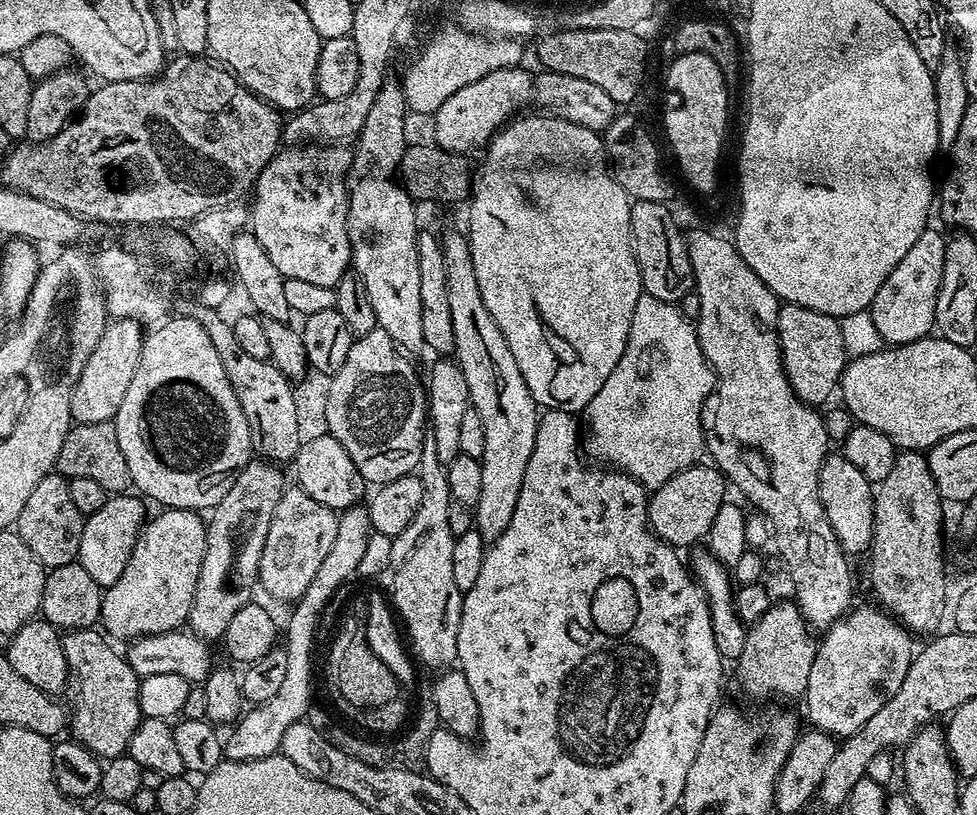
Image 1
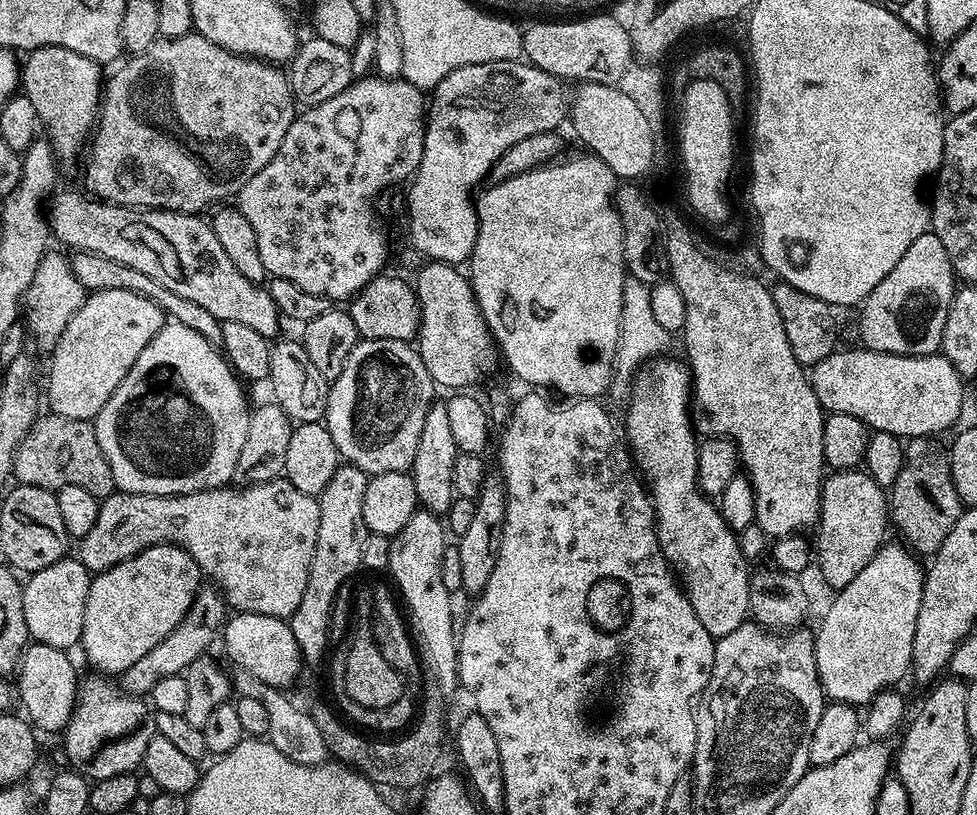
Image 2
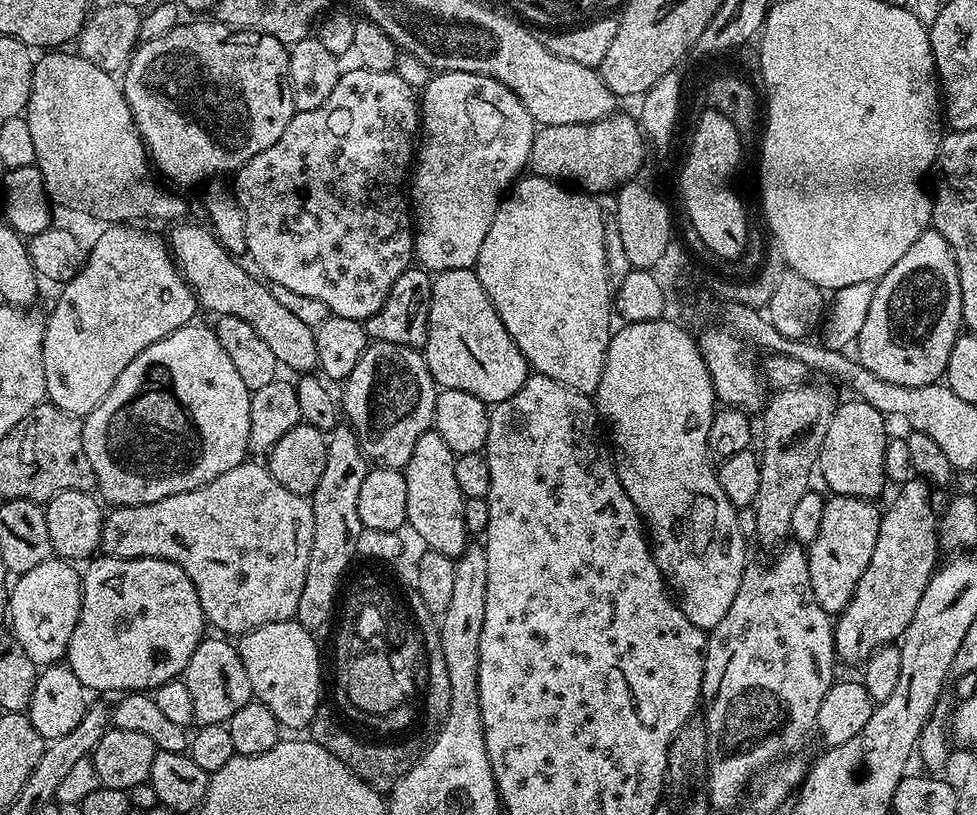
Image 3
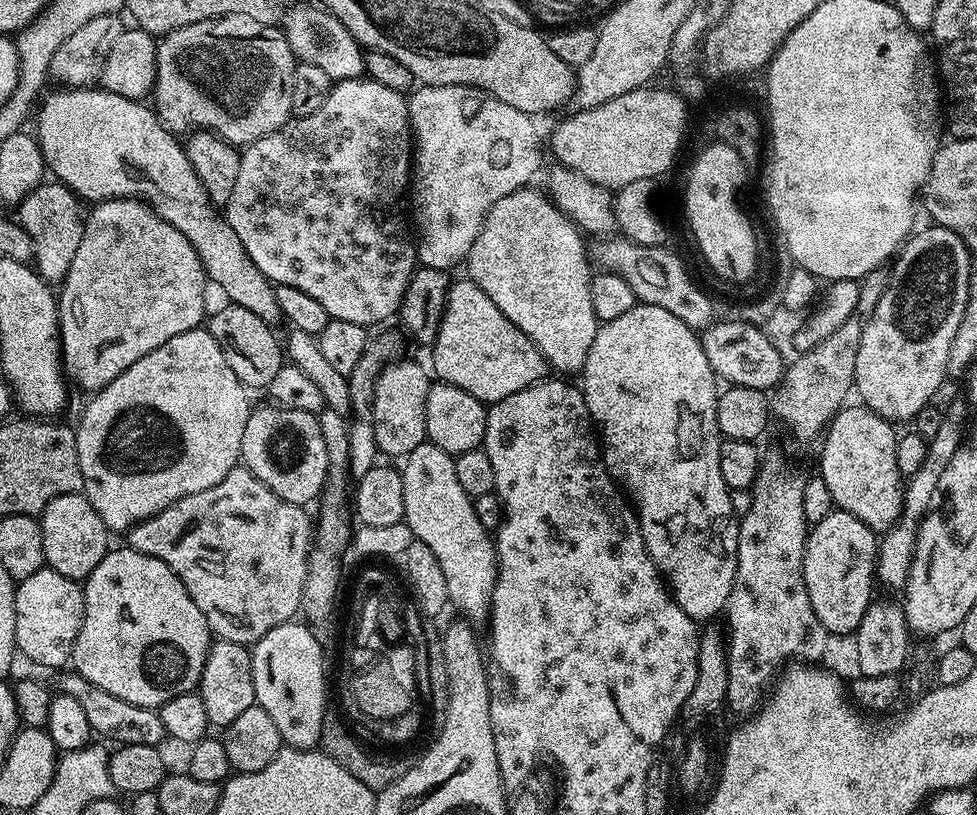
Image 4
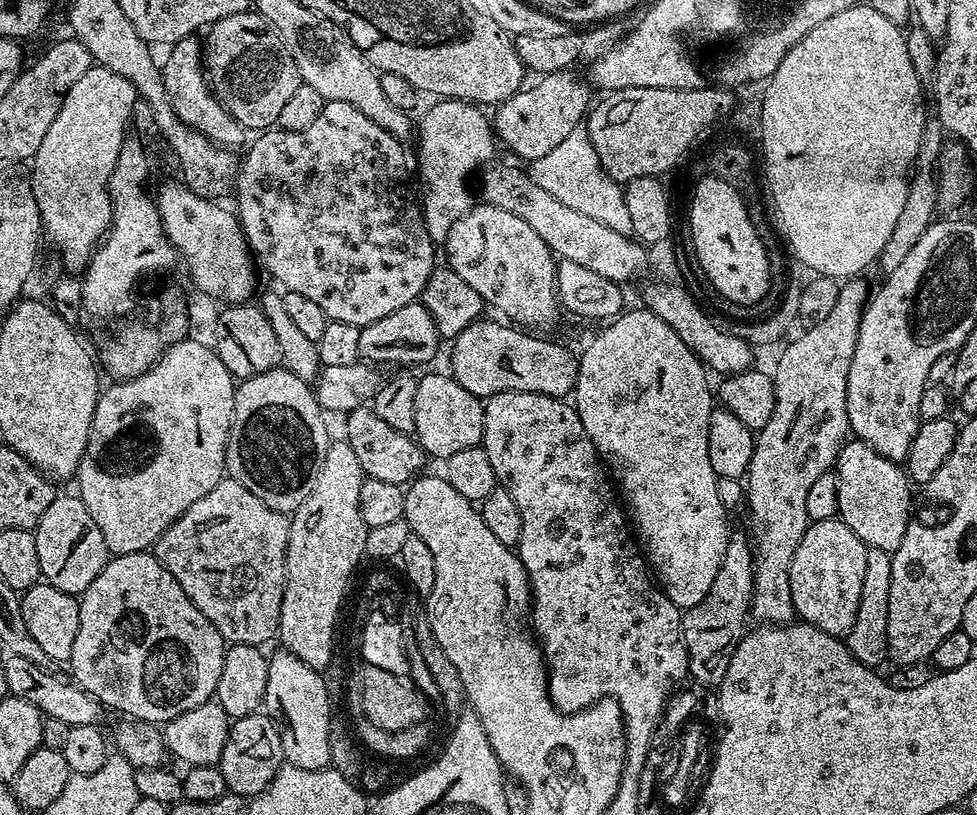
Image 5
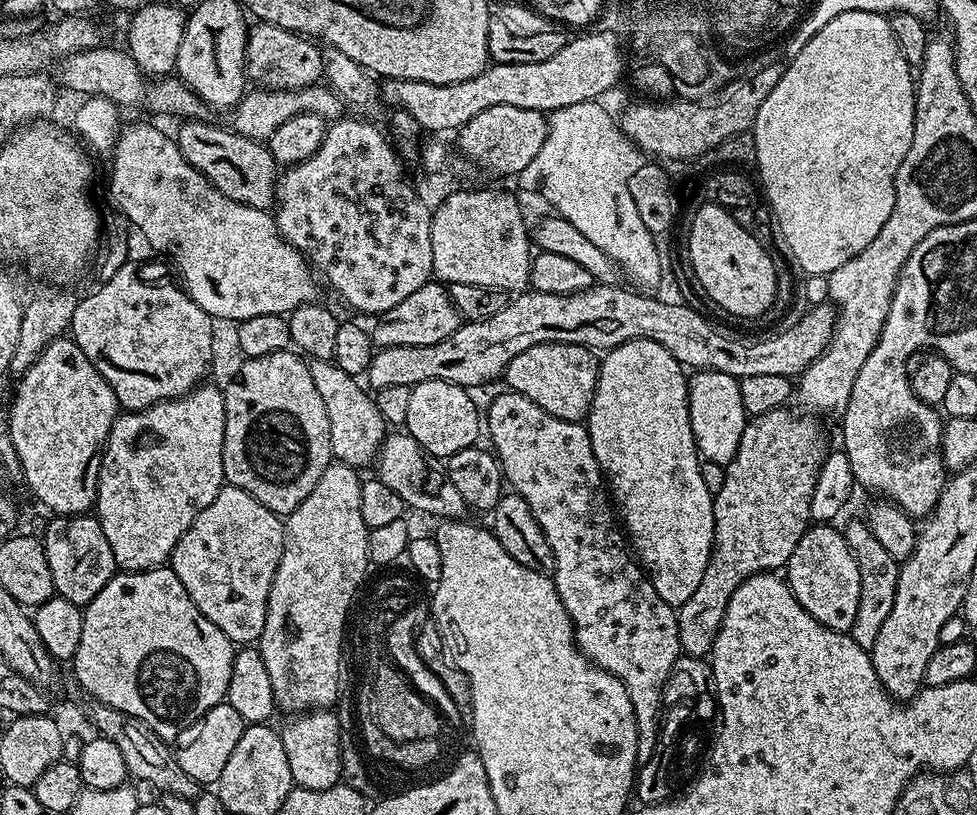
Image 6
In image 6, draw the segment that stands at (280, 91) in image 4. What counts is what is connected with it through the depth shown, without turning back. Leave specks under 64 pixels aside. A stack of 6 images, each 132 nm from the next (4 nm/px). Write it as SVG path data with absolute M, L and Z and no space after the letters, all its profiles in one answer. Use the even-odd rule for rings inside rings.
M256 22L248 29L248 44L244 48L244 70L253 85L264 90L294 90L311 88L321 83L325 57L309 37L299 32L288 32L273 24Z

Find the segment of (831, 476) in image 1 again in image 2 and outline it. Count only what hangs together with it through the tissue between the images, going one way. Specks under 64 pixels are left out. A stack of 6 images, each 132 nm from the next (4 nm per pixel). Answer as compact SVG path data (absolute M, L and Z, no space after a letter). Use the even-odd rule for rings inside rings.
M845 468L836 470L823 481L820 490L820 519L814 536L814 564L820 567L820 576L832 587L832 590L845 588L854 578L858 578L859 572L874 558L881 544L885 543L889 528L890 532L890 496L870 474L863 470Z

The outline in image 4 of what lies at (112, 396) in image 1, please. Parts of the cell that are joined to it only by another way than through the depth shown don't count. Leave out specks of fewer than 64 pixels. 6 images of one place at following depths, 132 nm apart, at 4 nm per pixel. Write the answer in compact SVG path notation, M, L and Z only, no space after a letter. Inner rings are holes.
M101 200L93 208L96 209L87 213L84 221L82 242L78 242L78 250L74 250L74 258L70 262L68 273L64 275L62 281L64 289L59 289L58 292L58 303L60 306L60 355L62 357L64 374L75 387L77 384L78 387L85 388L88 394L105 388L114 378L118 378L118 374L122 374L127 368L134 366L134 362L138 362L138 358L146 358L146 354L150 354L150 350L158 350L158 346L170 342L170 338L178 338L178 334L186 334L190 330L201 327L206 320L204 299L208 296L208 288L210 289L208 275L204 272L204 267L194 250L194 246L190 246L186 234L182 234L182 230L170 226L170 222L166 222L161 218L144 201Z

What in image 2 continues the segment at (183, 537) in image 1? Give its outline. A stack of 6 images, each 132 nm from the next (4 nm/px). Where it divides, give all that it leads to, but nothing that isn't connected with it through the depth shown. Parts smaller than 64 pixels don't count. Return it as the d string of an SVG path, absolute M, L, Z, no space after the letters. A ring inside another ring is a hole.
M150 544L138 555L92 576L79 647L100 674L124 672L170 635L186 618L202 587L198 562L176 544Z

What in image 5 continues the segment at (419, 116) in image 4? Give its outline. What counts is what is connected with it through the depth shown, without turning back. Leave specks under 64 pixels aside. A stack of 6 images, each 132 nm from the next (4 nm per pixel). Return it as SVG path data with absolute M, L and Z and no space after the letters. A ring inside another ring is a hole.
M447 98L433 104L418 122L416 139L419 140L418 162L424 182L421 212L424 213L427 233L433 243L440 244L447 239L453 223L474 206L467 179L495 157L498 142L489 117L487 120L477 105Z

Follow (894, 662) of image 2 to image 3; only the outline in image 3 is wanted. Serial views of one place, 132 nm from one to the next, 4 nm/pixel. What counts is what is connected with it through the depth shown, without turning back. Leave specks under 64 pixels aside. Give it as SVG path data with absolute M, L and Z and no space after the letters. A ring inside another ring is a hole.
M909 478L895 489L892 505L883 509L870 566L866 566L866 574L862 574L850 602L834 624L836 655L841 661L867 660L874 649L899 641L910 618L914 618L918 602L922 602L922 594L938 567L938 512L932 509L931 490L929 481Z

